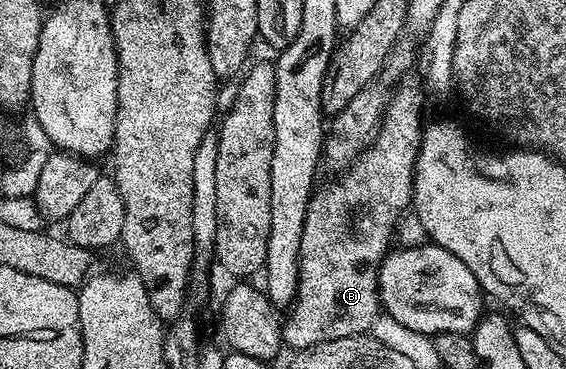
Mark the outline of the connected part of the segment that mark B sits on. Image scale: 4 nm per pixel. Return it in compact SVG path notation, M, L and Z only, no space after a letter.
M403 85L396 93L394 90L375 139L367 150L360 153L336 181L329 182L324 189L323 186L316 188L305 215L305 231L301 235L299 290L294 305L286 314L288 317L282 322L283 343L288 350L308 349L329 339L345 339L349 335L367 333L375 318L380 316L379 265L389 252L387 244L395 237L395 225L411 205L415 160L424 124L423 97L418 87Z

